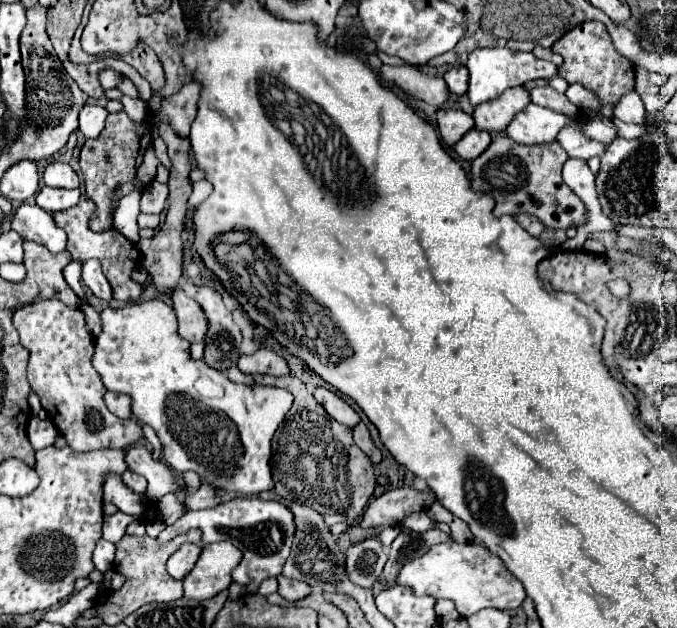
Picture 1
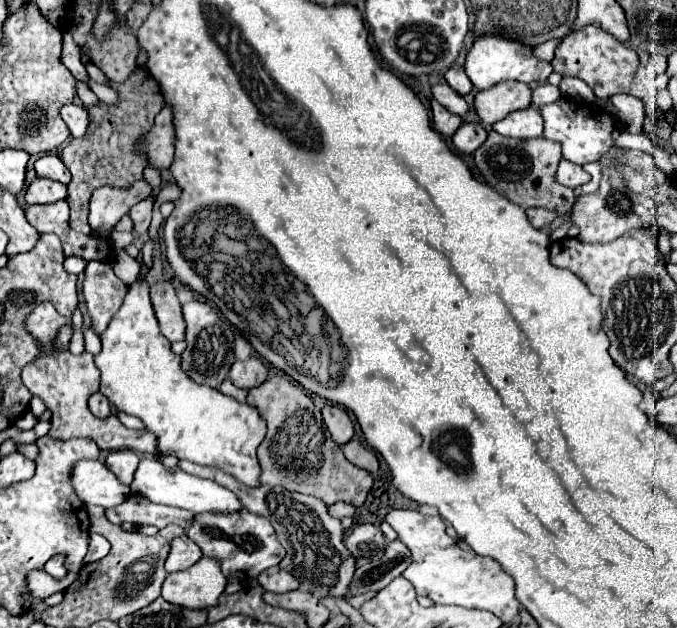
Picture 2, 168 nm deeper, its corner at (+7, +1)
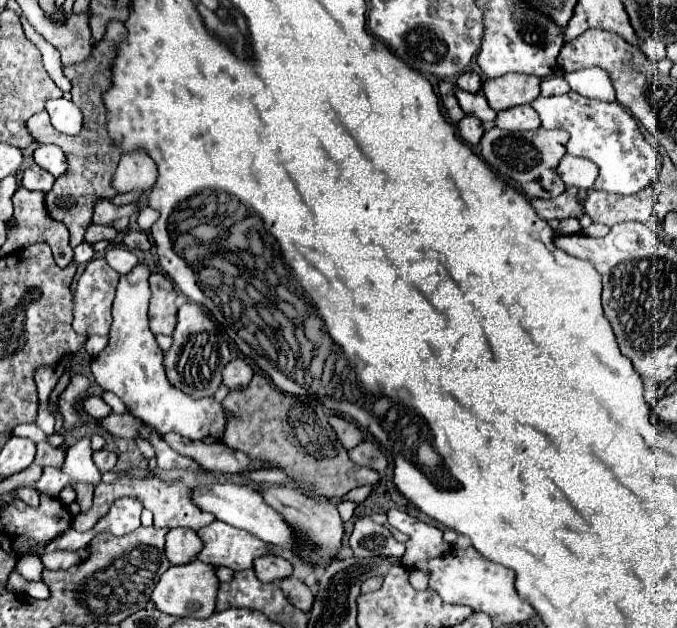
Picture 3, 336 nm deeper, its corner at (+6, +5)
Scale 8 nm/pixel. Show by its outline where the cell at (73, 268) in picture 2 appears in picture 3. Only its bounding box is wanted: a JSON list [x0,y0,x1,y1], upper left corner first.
[73,243,95,263]

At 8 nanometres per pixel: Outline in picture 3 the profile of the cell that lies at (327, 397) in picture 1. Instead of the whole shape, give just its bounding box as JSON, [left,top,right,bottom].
[329,415,365,449]

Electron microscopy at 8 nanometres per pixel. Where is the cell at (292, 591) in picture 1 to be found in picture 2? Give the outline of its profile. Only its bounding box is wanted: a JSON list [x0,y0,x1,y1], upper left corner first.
[258,567,300,593]

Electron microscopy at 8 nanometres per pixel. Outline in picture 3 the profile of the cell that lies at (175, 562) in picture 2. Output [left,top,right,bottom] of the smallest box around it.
[167,527,201,565]

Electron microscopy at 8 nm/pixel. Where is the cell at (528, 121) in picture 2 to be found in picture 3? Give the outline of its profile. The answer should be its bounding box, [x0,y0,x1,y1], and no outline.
[495,105,541,131]

